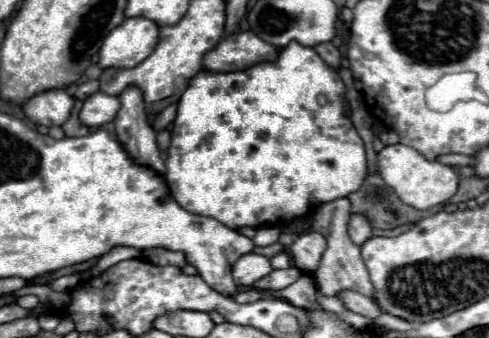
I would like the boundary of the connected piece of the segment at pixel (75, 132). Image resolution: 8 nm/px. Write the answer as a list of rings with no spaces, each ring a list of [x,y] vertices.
[[[77,100],[77,102],[75,102],[75,106],[73,106],[73,110],[71,110],[69,120],[67,120],[67,122],[61,126],[61,128],[63,128],[63,132],[65,132],[67,136],[87,136],[87,134],[89,134],[87,126],[79,124],[79,118],[77,118],[79,108],[81,108],[81,102]]]

